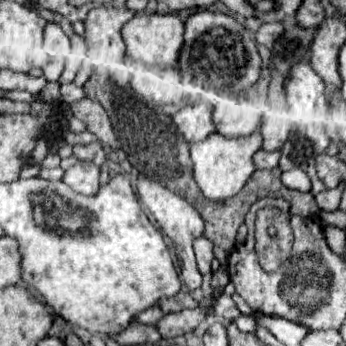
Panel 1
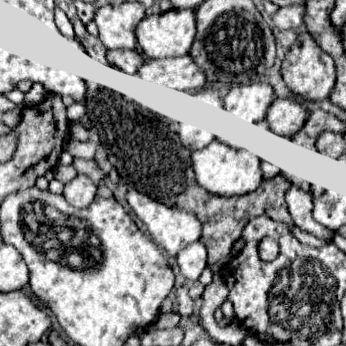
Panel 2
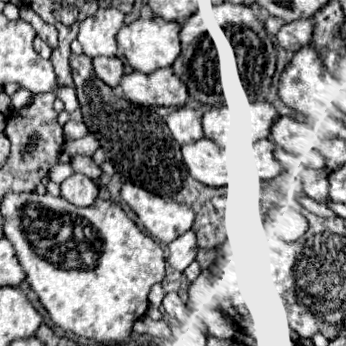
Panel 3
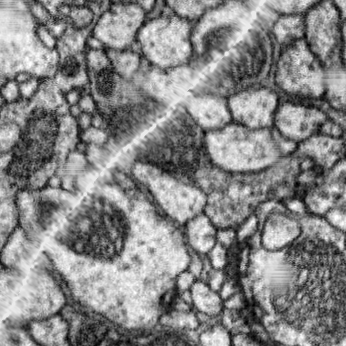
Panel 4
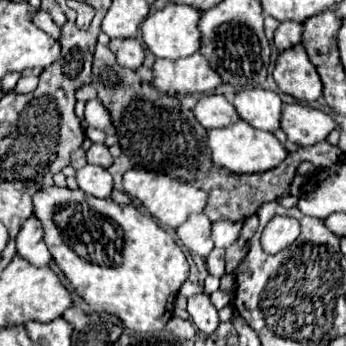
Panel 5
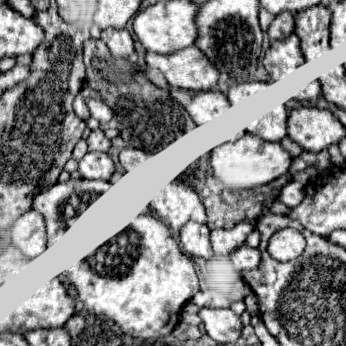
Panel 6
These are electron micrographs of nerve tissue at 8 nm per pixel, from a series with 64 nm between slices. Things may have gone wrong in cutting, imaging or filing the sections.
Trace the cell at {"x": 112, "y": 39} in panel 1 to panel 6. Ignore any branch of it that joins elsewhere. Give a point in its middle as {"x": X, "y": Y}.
{"x": 113, "y": 8}

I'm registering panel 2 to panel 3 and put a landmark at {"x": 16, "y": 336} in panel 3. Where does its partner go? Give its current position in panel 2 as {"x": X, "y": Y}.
{"x": 29, "y": 335}

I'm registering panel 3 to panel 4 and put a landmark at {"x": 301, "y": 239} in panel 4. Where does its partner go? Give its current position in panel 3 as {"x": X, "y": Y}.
{"x": 314, "y": 232}

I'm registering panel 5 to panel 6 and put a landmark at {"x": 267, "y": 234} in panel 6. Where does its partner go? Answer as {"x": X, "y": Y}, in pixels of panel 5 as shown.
{"x": 266, "y": 222}

